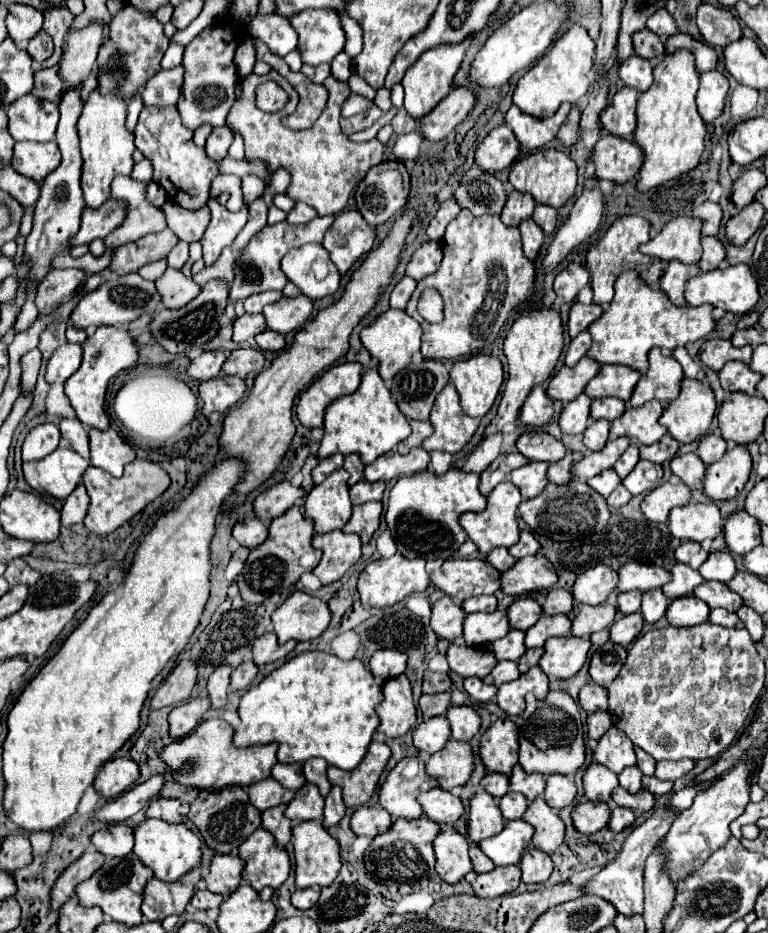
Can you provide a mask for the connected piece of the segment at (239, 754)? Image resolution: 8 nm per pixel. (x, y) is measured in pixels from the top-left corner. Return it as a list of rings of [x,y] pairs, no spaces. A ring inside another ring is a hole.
[[[205,720],[191,734],[167,744],[159,752],[159,760],[167,764],[167,778],[181,786],[199,790],[221,790],[227,786],[251,786],[269,778],[269,768],[277,762],[277,744],[255,744],[247,748],[233,746],[233,728],[225,720]]]

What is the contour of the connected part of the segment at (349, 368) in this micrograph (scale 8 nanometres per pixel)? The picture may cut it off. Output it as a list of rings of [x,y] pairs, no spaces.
[[[345,362],[331,366],[317,382],[313,382],[299,398],[297,416],[307,428],[323,428],[325,408],[347,394],[353,394],[361,382],[361,364]]]

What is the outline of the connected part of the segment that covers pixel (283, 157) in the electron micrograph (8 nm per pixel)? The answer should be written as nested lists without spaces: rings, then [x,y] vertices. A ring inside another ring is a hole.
[[[271,72],[267,76],[245,76],[241,80],[241,98],[235,100],[235,104],[229,112],[229,122],[227,122],[243,134],[245,158],[267,160],[269,172],[275,172],[277,168],[287,168],[291,172],[291,186],[287,190],[287,196],[309,204],[317,212],[317,216],[339,214],[347,206],[347,200],[349,200],[353,188],[363,180],[363,176],[367,174],[367,170],[371,166],[381,164],[381,156],[383,156],[383,144],[377,138],[357,144],[357,142],[351,142],[341,132],[341,126],[339,126],[341,104],[349,96],[349,86],[345,82],[339,82],[333,76],[329,76],[325,80],[325,88],[329,92],[329,100],[327,100],[327,106],[325,106],[323,114],[319,116],[317,124],[313,124],[313,128],[309,128],[309,130],[293,132],[281,124],[281,118],[291,114],[297,106],[297,92],[293,90],[293,86],[275,72]],[[267,80],[277,82],[289,94],[289,102],[285,104],[285,108],[279,112],[273,112],[273,114],[253,108],[253,90]]]

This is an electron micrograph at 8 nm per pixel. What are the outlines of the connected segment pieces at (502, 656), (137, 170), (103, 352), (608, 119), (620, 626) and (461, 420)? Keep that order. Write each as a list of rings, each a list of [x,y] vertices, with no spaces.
[[[509,630],[507,636],[493,642],[493,654],[497,660],[519,660],[519,656],[525,652],[523,644],[525,634],[521,630]]]
[[[144,158],[142,161],[136,163],[130,176],[138,181],[151,180],[153,176],[153,167],[151,161]]]
[[[101,326],[95,330],[93,336],[89,336],[83,344],[83,364],[79,370],[64,383],[64,392],[71,400],[71,406],[75,408],[77,418],[89,428],[105,430],[109,426],[109,417],[105,416],[103,404],[105,404],[105,388],[109,378],[119,374],[121,370],[137,364],[137,346],[133,336],[121,328],[115,330],[111,326]]]
[[[623,86],[611,100],[611,104],[601,112],[599,122],[601,128],[613,136],[629,140],[635,128],[635,106],[637,106],[639,90]]]
[[[639,612],[627,614],[611,626],[611,640],[621,646],[629,646],[639,636],[641,626],[643,626],[643,616]]]
[[[449,382],[435,400],[435,406],[431,410],[431,424],[435,432],[425,438],[423,448],[455,454],[471,440],[479,426],[479,418],[471,418],[461,410],[459,394]]]

